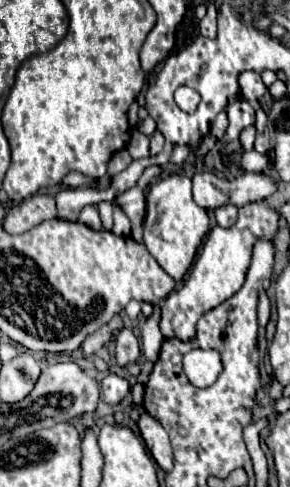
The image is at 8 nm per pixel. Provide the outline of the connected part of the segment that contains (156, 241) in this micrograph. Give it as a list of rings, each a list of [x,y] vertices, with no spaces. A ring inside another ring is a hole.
[[[171,174],[161,178],[147,194],[147,216],[143,224],[143,242],[147,250],[155,256],[159,266],[177,282],[183,280],[185,272],[191,268],[197,248],[201,246],[205,234],[211,228],[209,214],[205,208],[197,206],[191,194],[191,180],[183,174]]]

